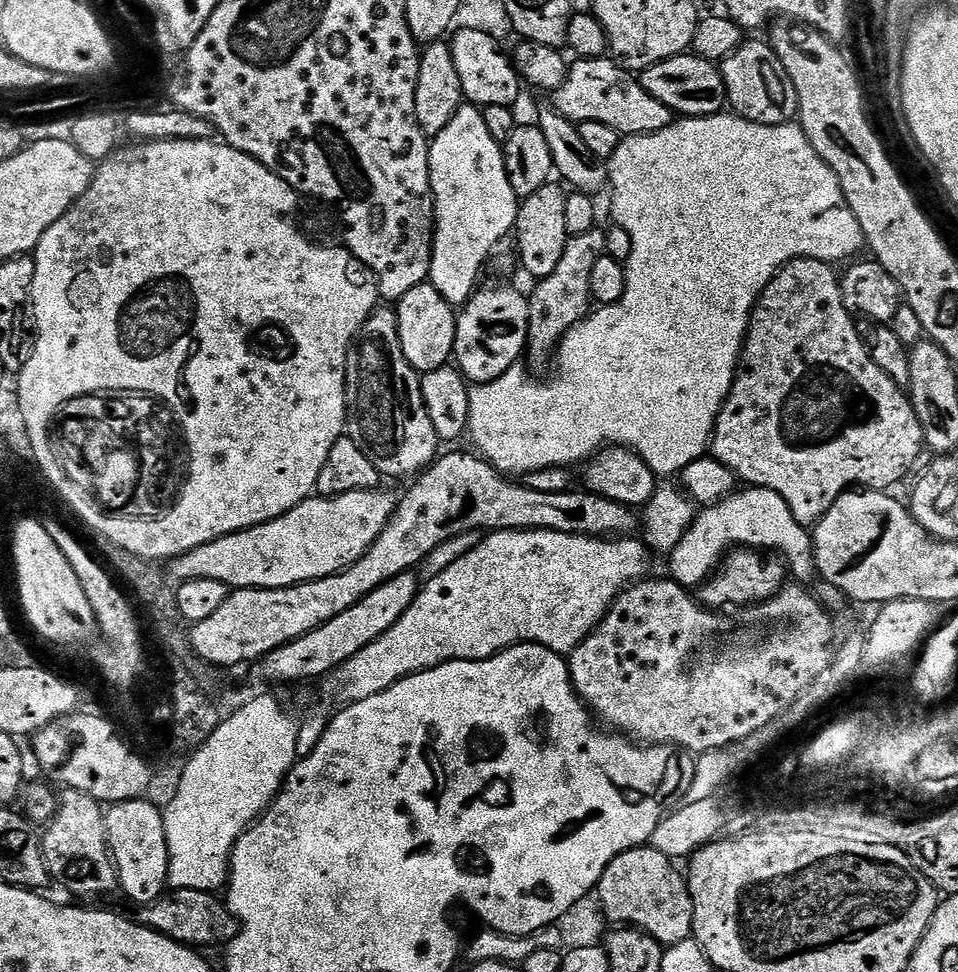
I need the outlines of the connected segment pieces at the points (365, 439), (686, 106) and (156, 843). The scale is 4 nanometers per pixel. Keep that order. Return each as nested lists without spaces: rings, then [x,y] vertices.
[[[388,306],[377,307],[372,313],[372,317],[368,319],[360,328],[352,342],[352,347],[348,350],[348,364],[346,365],[346,406],[348,408],[348,419],[346,421],[346,434],[356,443],[358,450],[362,450],[362,454],[366,454],[366,458],[370,458],[370,462],[380,472],[381,477],[388,476],[412,476],[424,471],[433,460],[437,459],[438,441],[436,431],[434,430],[434,422],[430,422],[430,414],[426,414],[426,402],[422,402],[422,390],[420,389],[421,373],[410,366],[410,362],[406,362],[406,354],[402,354],[402,342],[398,338],[398,322],[396,321],[396,313]]]
[[[681,54],[650,66],[639,73],[640,84],[650,94],[658,98],[662,106],[684,118],[694,116],[714,116],[725,111],[728,95],[719,67],[711,60],[704,60],[695,54]]]
[[[148,798],[124,800],[105,811],[104,825],[112,861],[116,863],[119,891],[124,891],[136,906],[147,906],[159,900],[169,887],[163,811],[156,809]]]

